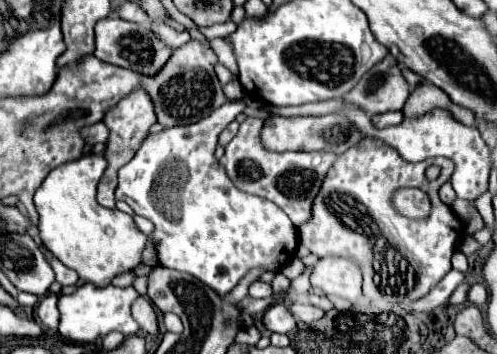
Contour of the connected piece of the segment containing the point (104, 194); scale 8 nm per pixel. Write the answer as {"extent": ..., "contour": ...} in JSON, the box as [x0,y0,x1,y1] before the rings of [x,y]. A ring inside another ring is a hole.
{"extent":[97,88,157,208],"contour":[[[137,88],[133,90],[127,100],[121,100],[115,108],[111,108],[111,116],[109,116],[109,140],[107,140],[107,150],[105,150],[105,158],[109,162],[107,166],[107,172],[103,174],[101,182],[99,182],[99,190],[97,190],[97,200],[101,206],[105,208],[115,208],[115,188],[117,188],[117,170],[127,164],[135,152],[141,148],[143,140],[147,138],[149,134],[149,128],[157,122],[157,116],[155,116],[155,108],[153,108],[153,100],[151,96],[143,90],[143,88]]]}

